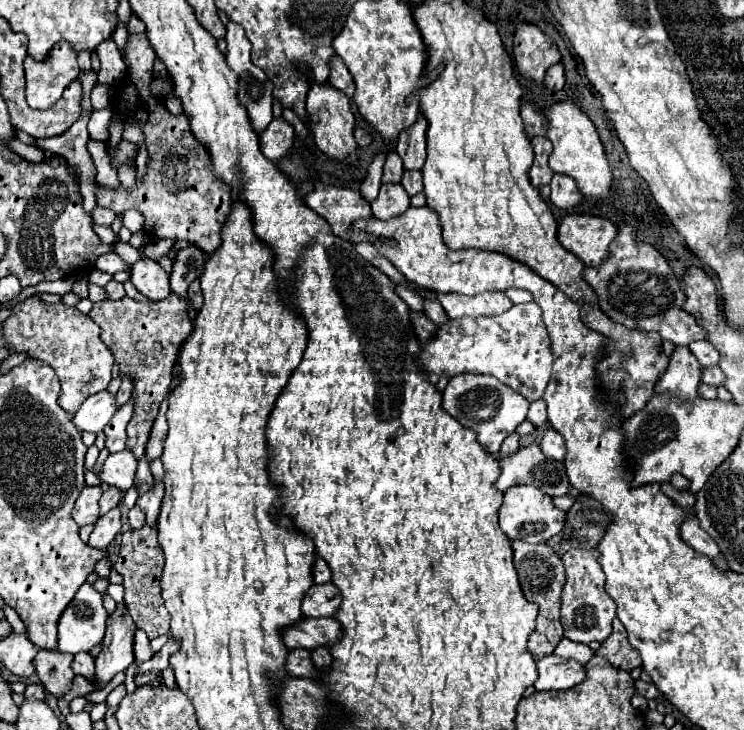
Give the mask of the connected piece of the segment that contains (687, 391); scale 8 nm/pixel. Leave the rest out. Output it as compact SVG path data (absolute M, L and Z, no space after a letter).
M675 347L665 373L655 385L655 393L675 393L681 399L697 397L701 365L687 347Z

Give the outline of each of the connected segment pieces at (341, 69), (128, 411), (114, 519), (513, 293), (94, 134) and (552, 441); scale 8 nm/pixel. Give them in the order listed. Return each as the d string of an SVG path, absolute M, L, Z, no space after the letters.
M333 57L333 61L331 61L331 77L329 77L329 85L333 85L335 89L343 91L349 99L353 99L355 83L353 83L351 73L347 71L347 65L345 65L339 57Z
M127 401L125 405L119 407L119 411L113 415L113 419L105 425L105 435L107 435L105 447L111 453L125 449L125 439L127 439L125 427L127 427L131 415L133 415L133 401Z
M115 507L115 509L111 509L111 513L103 515L95 523L95 529L93 529L87 545L93 547L93 549L107 549L109 543L119 533L119 529L121 529L121 509Z
M511 288L505 291L505 294L513 303L513 305L527 303L533 300L531 293L521 289Z
M105 107L101 111L95 111L89 121L89 135L93 141L107 143L109 141L109 123L111 123L111 109Z
M549 429L545 433L545 437L541 439L541 451L547 457L555 459L555 461L563 461L565 459L565 441L563 441L563 437L555 429Z

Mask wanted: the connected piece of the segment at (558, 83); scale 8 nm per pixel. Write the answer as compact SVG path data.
M557 63L557 65L551 65L547 75L545 75L545 87L551 89L551 91L561 91L563 85L565 85L565 73L563 73L563 65Z

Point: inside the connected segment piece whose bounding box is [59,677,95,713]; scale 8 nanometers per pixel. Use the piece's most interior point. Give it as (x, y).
(80, 686)

